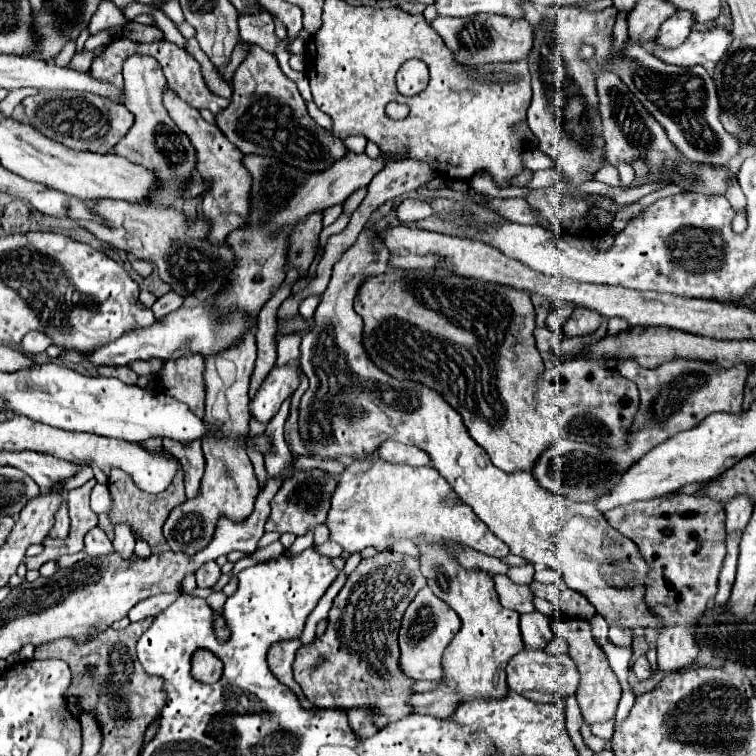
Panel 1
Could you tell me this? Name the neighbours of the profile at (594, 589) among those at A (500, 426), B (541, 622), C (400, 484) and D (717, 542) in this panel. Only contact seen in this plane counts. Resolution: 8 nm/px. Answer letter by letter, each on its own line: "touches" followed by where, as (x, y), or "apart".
A: touches (425, 385)
B: apart
C: touches (487, 526)
D: touches (651, 610)

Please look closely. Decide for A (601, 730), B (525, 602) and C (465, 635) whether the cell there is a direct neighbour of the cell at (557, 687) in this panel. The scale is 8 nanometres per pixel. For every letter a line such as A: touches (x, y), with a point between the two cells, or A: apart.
A: apart
B: apart
C: touches (507, 664)

